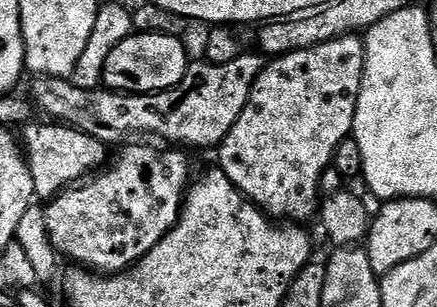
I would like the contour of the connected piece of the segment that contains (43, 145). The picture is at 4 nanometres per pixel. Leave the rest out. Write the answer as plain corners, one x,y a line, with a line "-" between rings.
61,124
38,125
27,125
21,131
23,134
20,134
20,145
26,155
26,162
30,165
34,192
39,199
49,200
63,190
81,183
87,175
97,171
107,161
107,146
82,130
71,130

